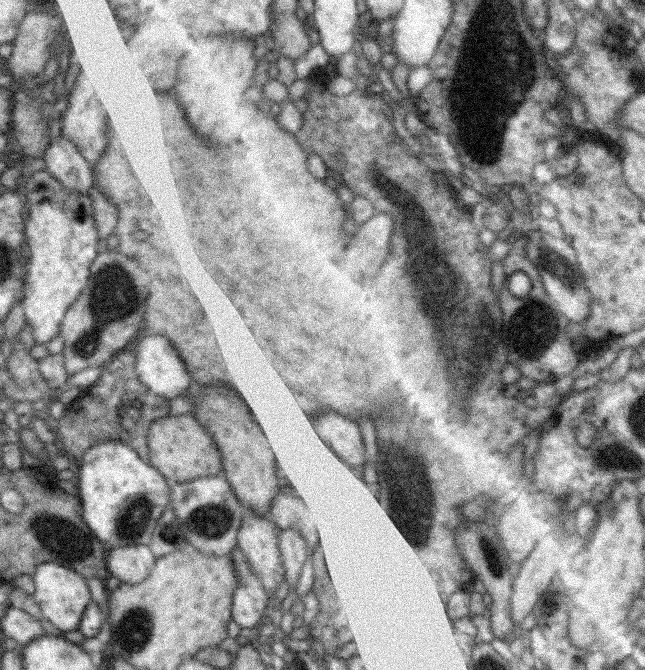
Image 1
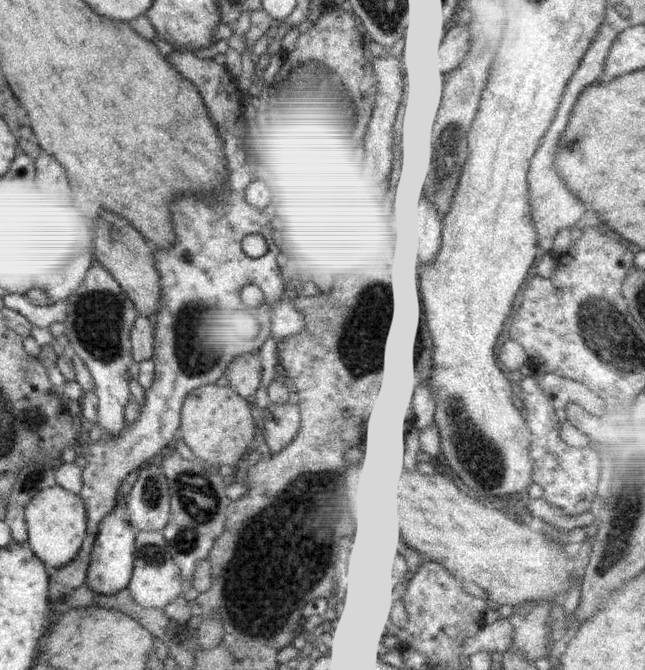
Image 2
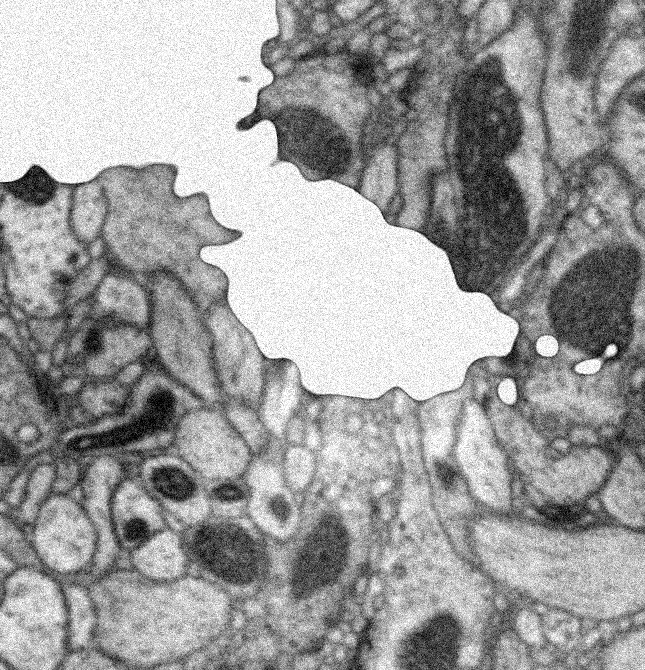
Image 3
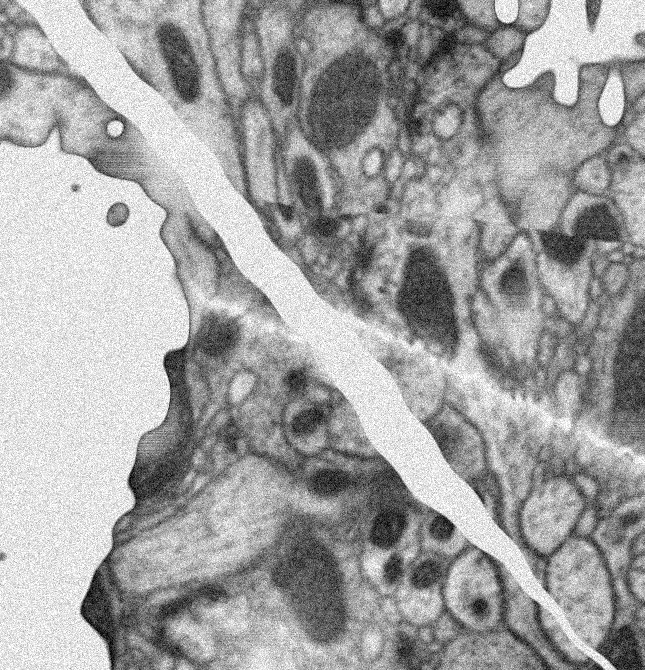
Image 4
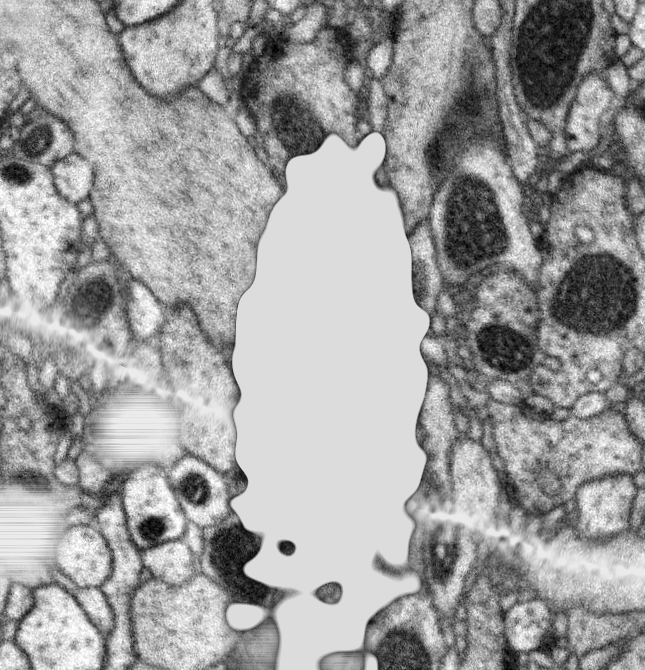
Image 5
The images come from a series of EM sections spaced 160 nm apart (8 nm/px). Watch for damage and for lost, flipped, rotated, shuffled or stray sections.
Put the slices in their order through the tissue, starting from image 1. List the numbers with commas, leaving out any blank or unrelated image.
1, 5, 3, 2, 4

